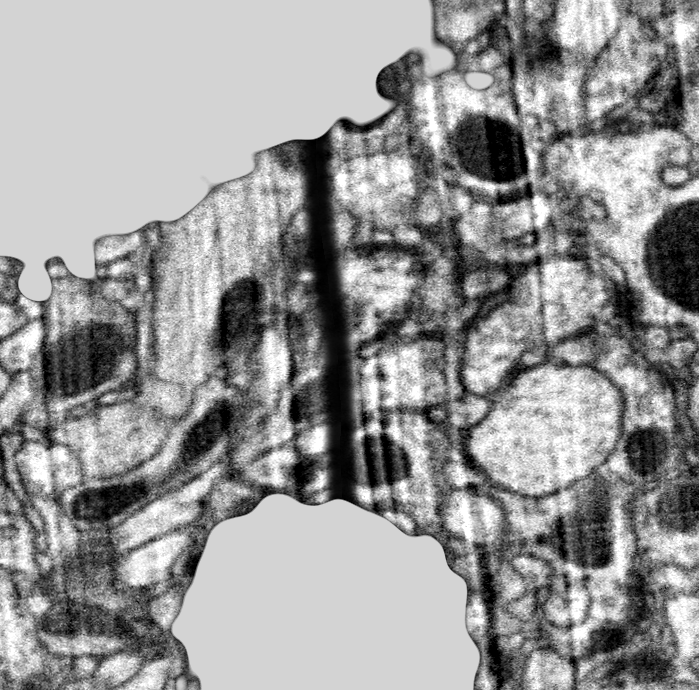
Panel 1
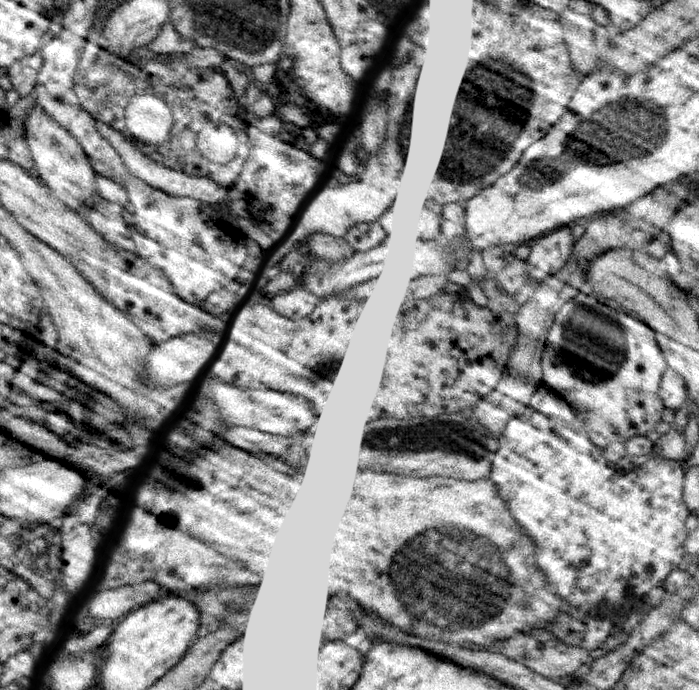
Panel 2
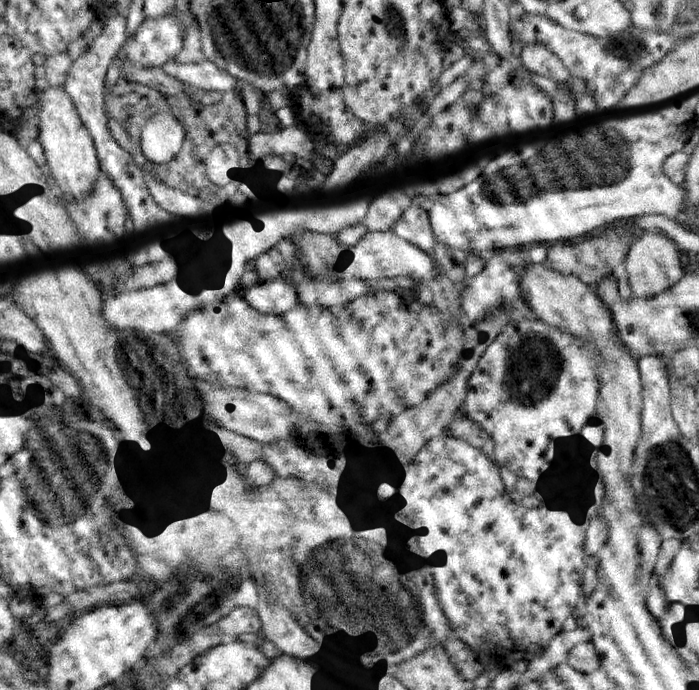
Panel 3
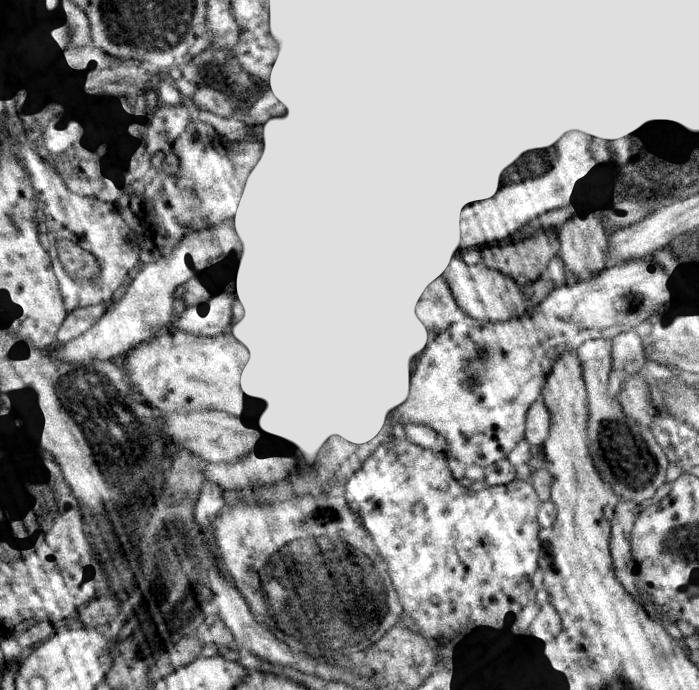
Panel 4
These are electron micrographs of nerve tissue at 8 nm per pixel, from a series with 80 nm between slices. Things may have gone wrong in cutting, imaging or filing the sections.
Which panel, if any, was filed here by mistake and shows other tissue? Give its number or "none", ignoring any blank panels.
1

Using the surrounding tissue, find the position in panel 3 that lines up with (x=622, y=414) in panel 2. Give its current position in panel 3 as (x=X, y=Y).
(x=537, y=448)

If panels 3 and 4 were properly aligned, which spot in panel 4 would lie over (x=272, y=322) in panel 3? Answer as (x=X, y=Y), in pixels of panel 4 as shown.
(x=210, y=342)

